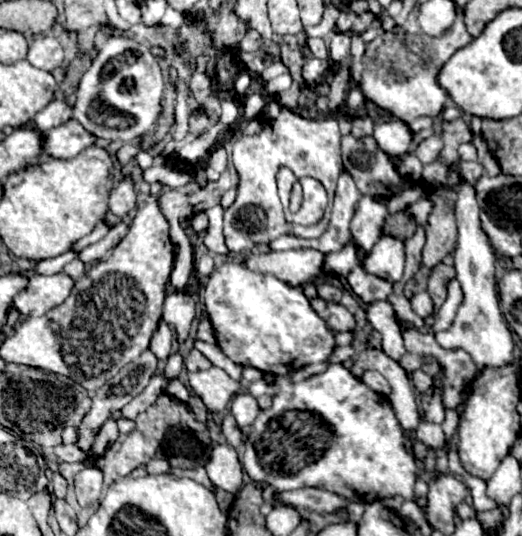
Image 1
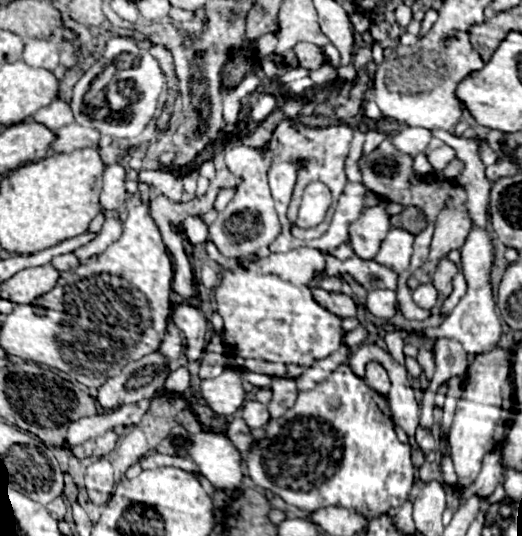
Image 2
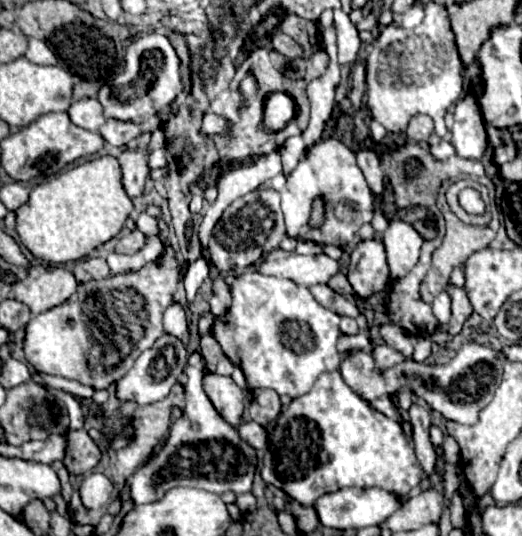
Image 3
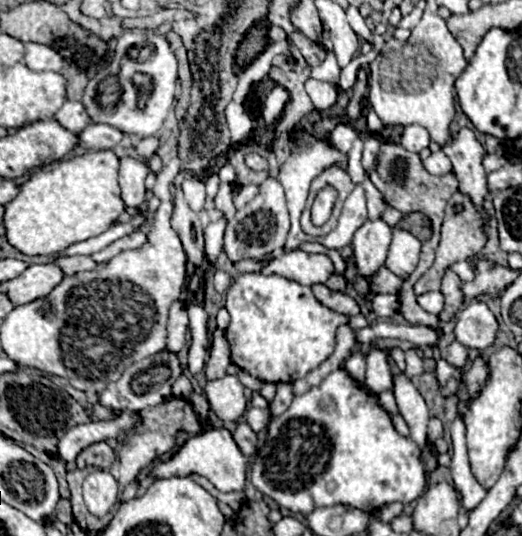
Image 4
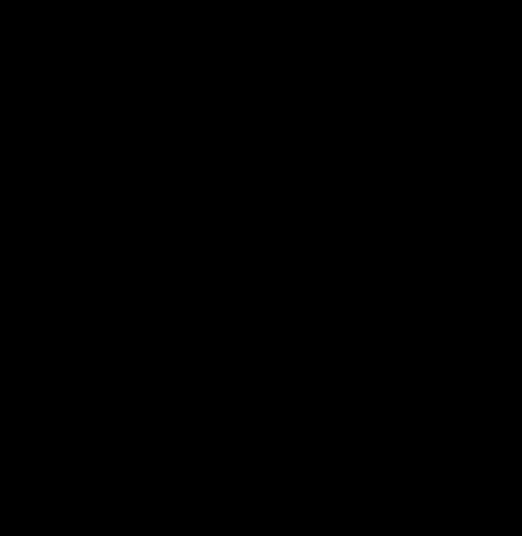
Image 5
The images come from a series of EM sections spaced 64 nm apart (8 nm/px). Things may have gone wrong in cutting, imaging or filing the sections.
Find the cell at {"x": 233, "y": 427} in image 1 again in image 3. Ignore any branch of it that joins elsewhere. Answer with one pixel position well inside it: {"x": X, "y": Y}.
{"x": 253, "y": 434}

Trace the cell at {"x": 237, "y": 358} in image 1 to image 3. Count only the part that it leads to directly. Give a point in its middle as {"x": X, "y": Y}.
{"x": 277, "y": 332}

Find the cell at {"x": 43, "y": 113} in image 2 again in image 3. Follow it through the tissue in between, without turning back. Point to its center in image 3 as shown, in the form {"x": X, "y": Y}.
{"x": 87, "y": 114}

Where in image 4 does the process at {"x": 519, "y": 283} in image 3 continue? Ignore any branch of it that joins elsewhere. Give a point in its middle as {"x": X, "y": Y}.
{"x": 493, "y": 280}

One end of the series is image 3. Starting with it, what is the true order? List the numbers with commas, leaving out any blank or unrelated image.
3, 4, 2, 1

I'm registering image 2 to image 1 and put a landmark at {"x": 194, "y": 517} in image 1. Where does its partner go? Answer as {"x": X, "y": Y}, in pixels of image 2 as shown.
{"x": 185, "y": 508}

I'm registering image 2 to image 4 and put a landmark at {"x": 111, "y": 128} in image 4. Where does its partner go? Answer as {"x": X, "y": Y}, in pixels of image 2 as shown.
{"x": 100, "y": 129}

